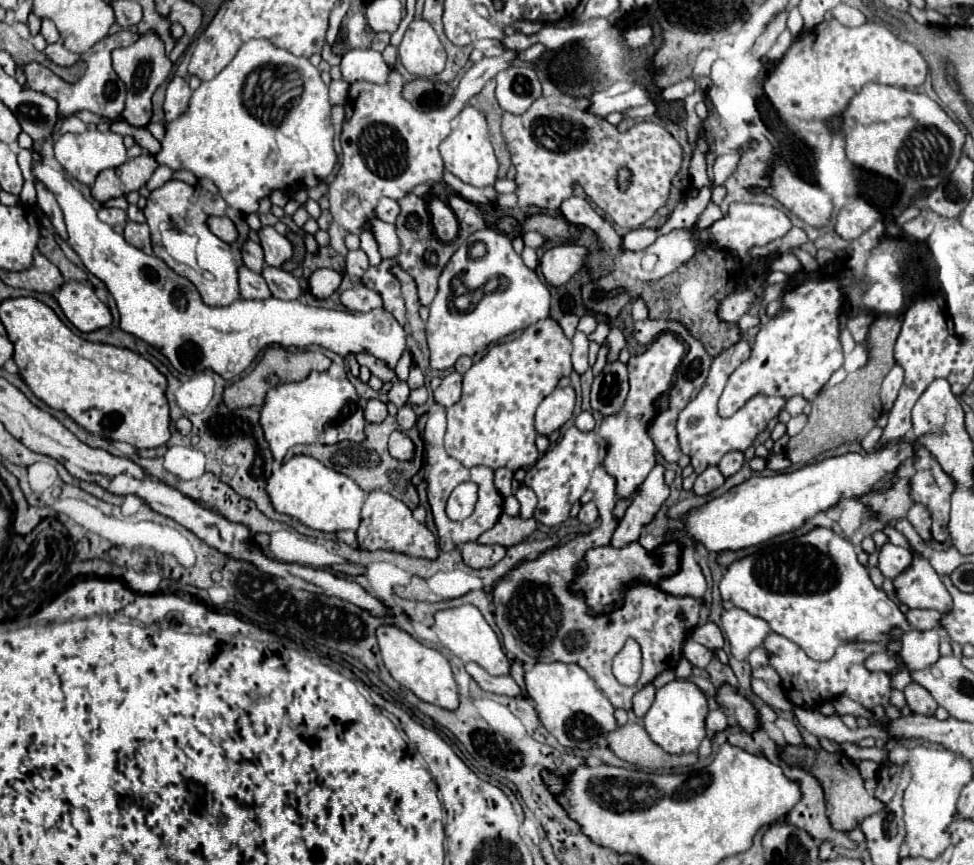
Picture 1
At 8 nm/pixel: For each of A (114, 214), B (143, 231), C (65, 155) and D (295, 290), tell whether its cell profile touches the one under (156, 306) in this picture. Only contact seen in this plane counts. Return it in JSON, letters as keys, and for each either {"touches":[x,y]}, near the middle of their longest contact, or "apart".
{"A":{"touches":[104,221]},"B":{"touches":[134,245]},"C":{"touches":[70,177]},"D":{"touches":[278,297]}}

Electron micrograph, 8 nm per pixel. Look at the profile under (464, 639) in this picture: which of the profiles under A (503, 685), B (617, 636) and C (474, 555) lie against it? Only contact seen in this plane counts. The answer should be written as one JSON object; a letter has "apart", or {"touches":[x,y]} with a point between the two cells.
{"A":{"touches":[485,669]},"B":{"touches":[505,651]},"C":"apart"}

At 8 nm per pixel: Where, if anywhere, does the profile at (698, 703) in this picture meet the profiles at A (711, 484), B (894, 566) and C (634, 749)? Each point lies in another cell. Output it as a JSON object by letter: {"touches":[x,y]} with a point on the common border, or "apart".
{"A":"apart","B":"apart","C":{"touches":[662,747]}}

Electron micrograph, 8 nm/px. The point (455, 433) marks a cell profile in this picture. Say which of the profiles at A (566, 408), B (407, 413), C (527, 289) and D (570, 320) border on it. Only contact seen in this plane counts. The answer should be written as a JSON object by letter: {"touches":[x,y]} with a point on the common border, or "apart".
{"A":{"touches":[537,408]},"B":"apart","C":{"touches":[530,325]},"D":{"touches":[563,330]}}

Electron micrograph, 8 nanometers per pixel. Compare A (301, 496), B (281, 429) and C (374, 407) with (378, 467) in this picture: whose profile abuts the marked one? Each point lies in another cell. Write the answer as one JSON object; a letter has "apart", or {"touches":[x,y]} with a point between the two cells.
{"A":{"touches":[332,468]},"B":{"touches":[329,444]},"C":{"touches":[378,422]}}

